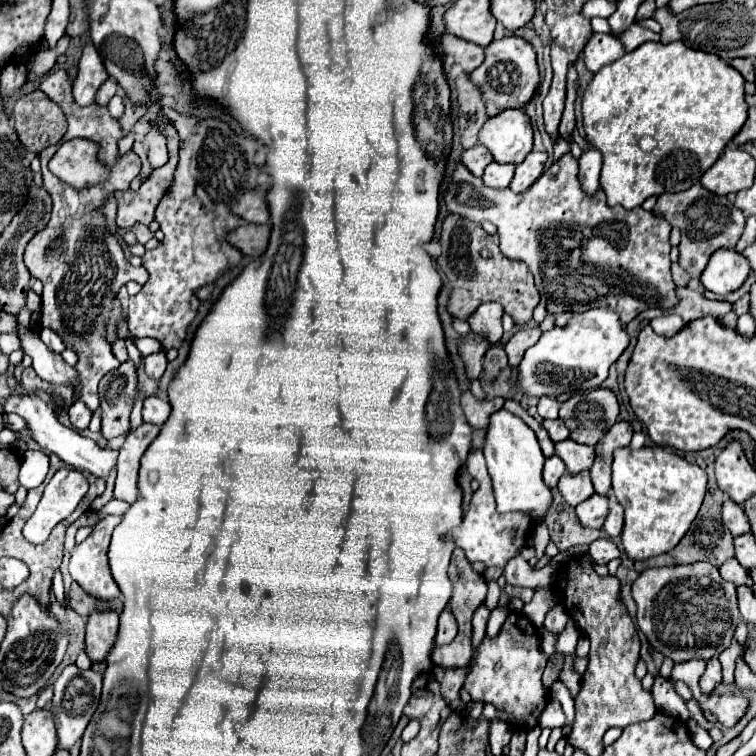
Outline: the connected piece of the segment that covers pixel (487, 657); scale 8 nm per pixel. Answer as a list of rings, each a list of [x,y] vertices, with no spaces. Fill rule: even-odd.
[[[508,614],[502,632],[496,638],[484,638],[478,646],[474,662],[468,666],[468,674],[464,680],[464,688],[470,692],[472,700],[492,702],[498,710],[510,712],[516,716],[516,726],[534,728],[538,724],[538,716],[546,708],[548,690],[542,688],[542,672],[546,668],[546,656],[540,650],[538,636],[532,628],[532,622],[524,614]]]

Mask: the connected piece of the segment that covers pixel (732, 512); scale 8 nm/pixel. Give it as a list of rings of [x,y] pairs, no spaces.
[[[724,500],[724,504],[722,504],[722,520],[724,520],[724,526],[732,532],[732,536],[740,536],[740,534],[750,532],[750,524],[748,524],[748,520],[744,516],[742,506],[738,506],[732,500]]]

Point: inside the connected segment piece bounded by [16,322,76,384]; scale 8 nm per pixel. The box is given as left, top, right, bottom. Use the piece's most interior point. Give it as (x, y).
(49, 366)

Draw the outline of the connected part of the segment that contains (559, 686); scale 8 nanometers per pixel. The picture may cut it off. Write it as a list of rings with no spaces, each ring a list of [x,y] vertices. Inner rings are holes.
[[[556,680],[551,686],[552,698],[558,700],[566,715],[567,724],[572,726],[575,720],[575,704],[568,688],[560,680]]]

